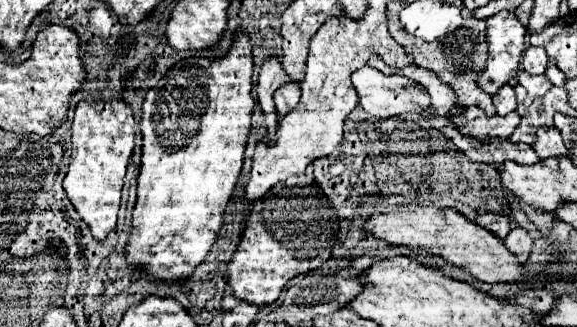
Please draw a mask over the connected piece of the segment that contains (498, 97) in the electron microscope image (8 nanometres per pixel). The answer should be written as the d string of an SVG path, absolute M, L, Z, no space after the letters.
M509 84L501 86L501 90L497 94L493 94L491 98L493 98L493 104L495 104L499 116L505 116L505 114L509 114L509 112L513 112L517 108L515 92L513 92L513 86L509 86Z

